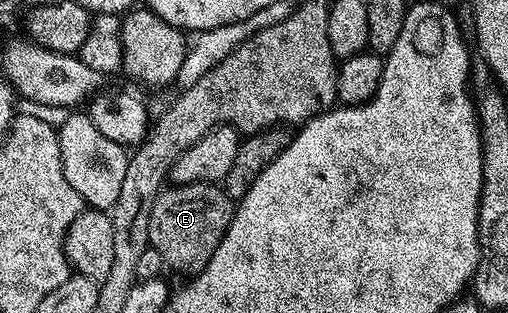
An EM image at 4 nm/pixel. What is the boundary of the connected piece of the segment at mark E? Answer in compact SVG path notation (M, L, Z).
M211 183L166 186L151 206L149 246L163 257L170 272L182 271L185 277L195 276L205 268L207 261L211 261L215 249L219 249L234 210L234 200L220 186Z

